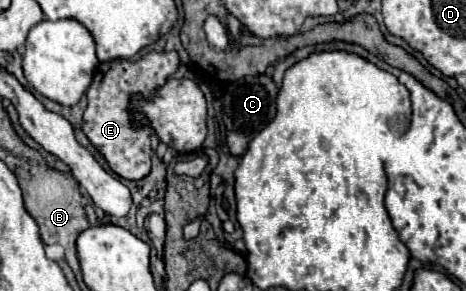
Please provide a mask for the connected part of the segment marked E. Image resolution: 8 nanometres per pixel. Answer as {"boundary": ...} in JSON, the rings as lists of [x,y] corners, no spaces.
{"boundary":[[[163,51],[163,53],[147,53],[139,61],[129,59],[115,59],[107,63],[99,63],[95,69],[93,83],[87,89],[87,109],[83,113],[83,133],[93,143],[93,147],[105,157],[109,167],[123,179],[143,179],[151,171],[151,129],[133,129],[131,127],[131,113],[127,111],[127,103],[131,95],[145,93],[151,95],[159,85],[167,81],[179,69],[181,61],[177,51]]]}

